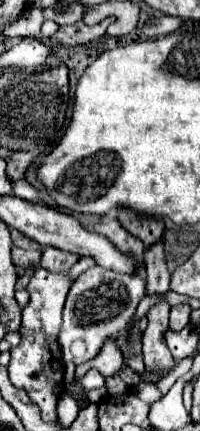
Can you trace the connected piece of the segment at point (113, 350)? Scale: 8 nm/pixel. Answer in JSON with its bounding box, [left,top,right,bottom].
[75,344,124,381]

